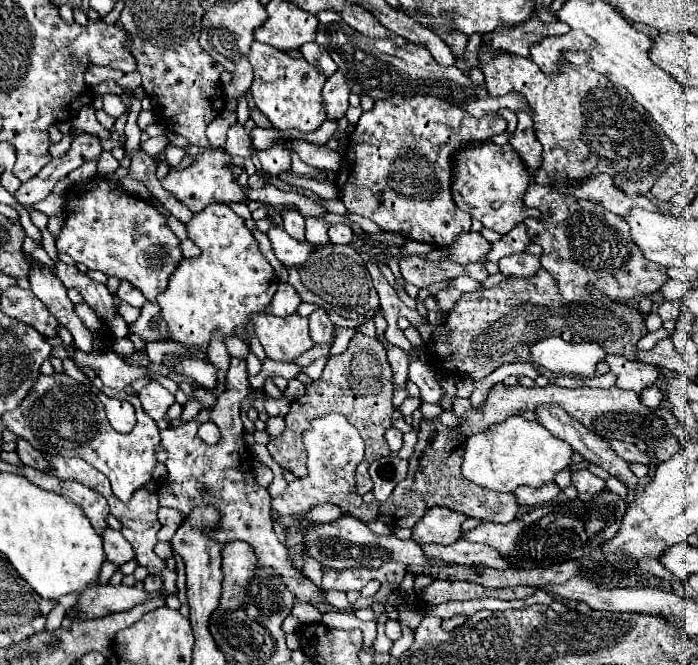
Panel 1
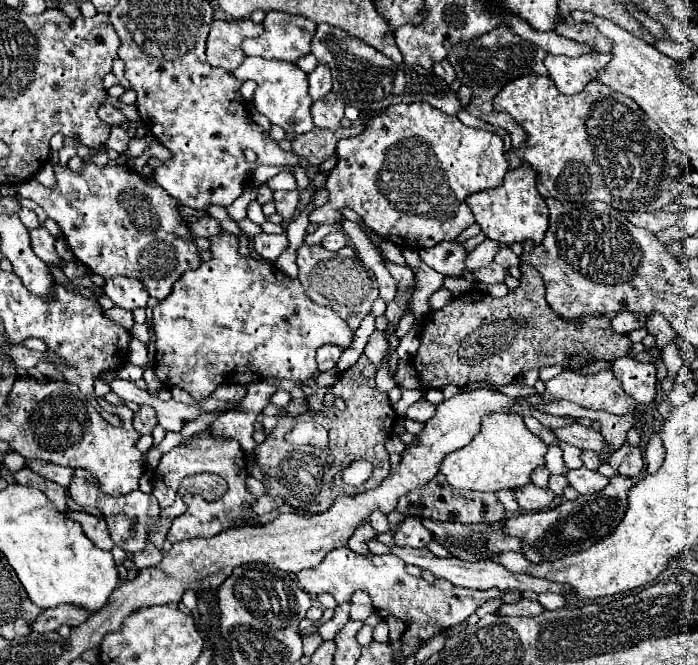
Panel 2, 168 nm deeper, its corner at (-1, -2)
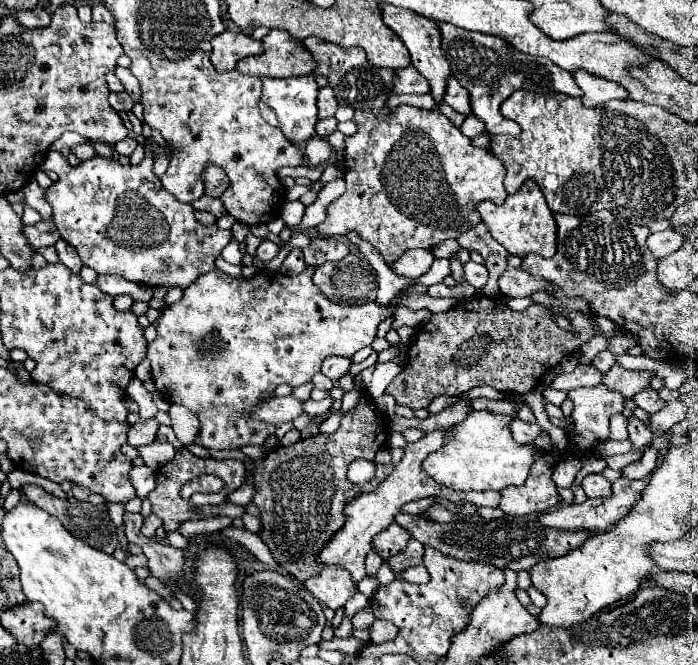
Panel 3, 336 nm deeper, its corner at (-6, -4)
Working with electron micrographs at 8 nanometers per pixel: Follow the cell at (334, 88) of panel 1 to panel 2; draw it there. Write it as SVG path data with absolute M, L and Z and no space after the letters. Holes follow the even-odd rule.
M330 92L328 96L324 96L324 100L316 100L312 104L312 118L314 124L318 128L326 128L326 130L338 130L340 128L340 120L344 118L344 102Z

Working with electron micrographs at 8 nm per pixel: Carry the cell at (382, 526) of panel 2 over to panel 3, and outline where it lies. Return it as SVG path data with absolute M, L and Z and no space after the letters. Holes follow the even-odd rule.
M371 550L371 552L367 554L367 562L365 562L365 564L367 564L367 576L375 576L377 570L379 570L379 566L383 564L383 558L381 558L377 552Z

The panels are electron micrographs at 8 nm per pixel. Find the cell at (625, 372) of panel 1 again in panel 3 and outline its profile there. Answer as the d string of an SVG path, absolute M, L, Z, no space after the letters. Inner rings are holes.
M645 388L643 392L639 392L639 394L633 398L633 402L635 402L639 408L643 408L647 414L655 414L655 412L659 412L661 408L665 408L665 402L659 398L659 394L657 394L653 388Z

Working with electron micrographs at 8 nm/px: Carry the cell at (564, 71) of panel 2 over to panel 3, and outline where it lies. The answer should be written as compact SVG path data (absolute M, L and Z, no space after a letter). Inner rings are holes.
M577 70L573 74L575 82L579 84L579 88L585 92L585 96L581 98L581 102L589 108L597 108L597 106L603 106L607 104L609 100L629 100L629 92L619 86L619 84L613 84L609 80L603 80L603 78L597 78L593 74L587 74L583 70Z

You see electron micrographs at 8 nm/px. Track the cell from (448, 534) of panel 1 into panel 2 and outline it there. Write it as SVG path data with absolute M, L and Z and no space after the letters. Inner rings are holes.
M408 516L398 532L394 534L394 540L398 546L410 546L410 548L426 548L428 542L432 542L432 532L428 532L428 528L424 528L422 518L416 516Z

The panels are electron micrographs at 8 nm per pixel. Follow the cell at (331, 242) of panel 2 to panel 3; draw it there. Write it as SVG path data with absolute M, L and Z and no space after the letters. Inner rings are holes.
M317 238L303 248L305 262L311 266L321 266L325 262L339 262L349 254L349 248L335 238Z

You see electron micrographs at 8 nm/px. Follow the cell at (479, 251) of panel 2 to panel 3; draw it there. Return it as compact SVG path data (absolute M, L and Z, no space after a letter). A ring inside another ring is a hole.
M469 260L467 264L463 264L463 272L465 272L465 280L467 280L473 288L481 290L481 288L487 284L489 274L487 274L487 268L485 268L483 264L475 264L473 260Z

